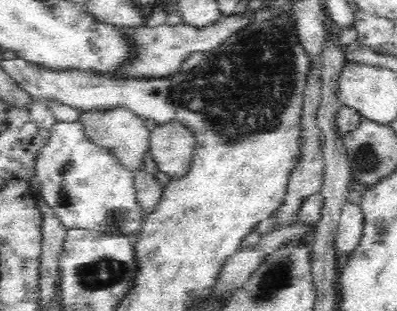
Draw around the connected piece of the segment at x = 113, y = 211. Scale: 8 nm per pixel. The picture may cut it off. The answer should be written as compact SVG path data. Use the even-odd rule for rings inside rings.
M59 121L53 128L51 140L35 164L38 192L42 201L55 213L65 229L84 228L115 236L139 233L143 226L143 205L135 189L135 175L110 148L95 144L88 139L79 121Z

